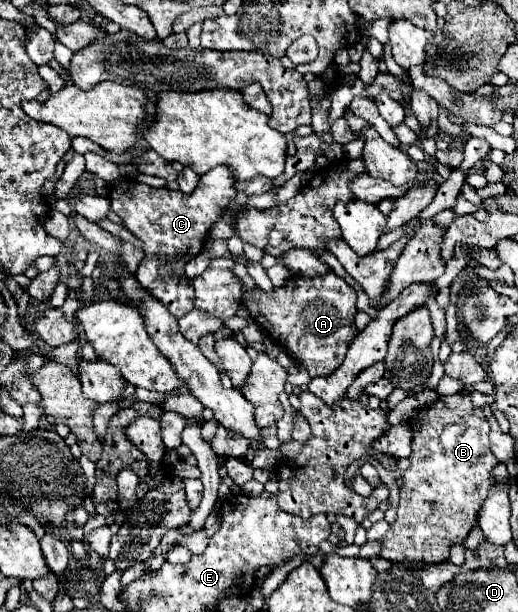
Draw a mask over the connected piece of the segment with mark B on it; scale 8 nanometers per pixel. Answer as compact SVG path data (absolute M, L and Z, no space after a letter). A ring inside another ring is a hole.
M453 394L441 396L433 406L419 412L409 422L413 430L413 452L409 456L411 466L403 474L401 500L397 518L389 524L387 534L381 538L381 558L389 562L423 562L437 564L449 558L451 544L463 544L465 536L477 524L477 512L483 506L491 488L491 470L497 464L489 448L489 422L483 408L473 406L471 396Z

